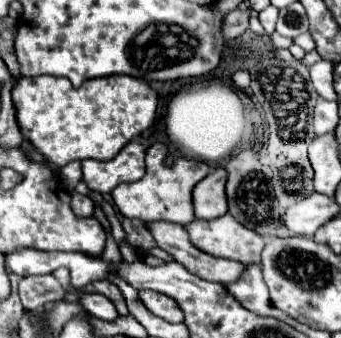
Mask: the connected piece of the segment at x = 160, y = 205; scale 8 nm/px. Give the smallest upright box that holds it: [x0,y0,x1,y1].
[113,143,211,225]

